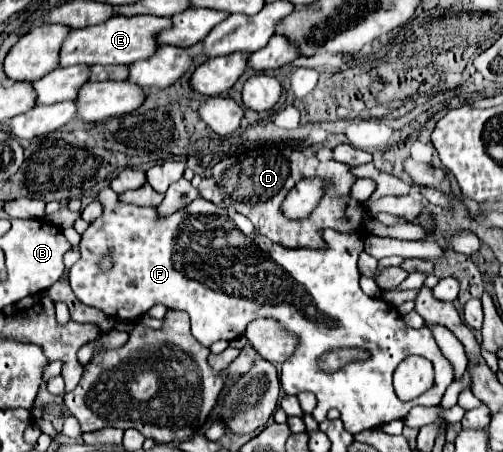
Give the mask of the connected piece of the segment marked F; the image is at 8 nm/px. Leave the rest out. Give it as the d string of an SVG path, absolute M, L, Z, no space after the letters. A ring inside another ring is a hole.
M107 187L99 193L99 201L105 211L99 219L95 219L87 231L81 235L81 259L71 267L69 281L77 299L85 305L91 305L103 311L107 317L115 317L121 321L137 321L145 315L153 305L163 303L169 309L183 309L191 317L193 337L203 345L211 347L217 341L233 341L243 335L249 321L257 317L275 317L279 323L299 335L299 349L281 365L281 387L287 395L297 395L301 391L311 391L317 395L317 409L313 409L313 417L317 423L325 421L327 411L331 407L341 411L341 421L345 429L355 435L365 429L373 429L385 425L393 419L405 419L411 407L415 405L439 405L445 389L453 383L453 365L437 347L431 331L427 327L411 329L401 319L399 311L385 303L379 297L367 297L359 287L359 269L357 259L363 251L363 235L361 233L339 233L327 229L325 247L321 249L287 249L283 245L271 243L267 237L255 233L251 221L235 209L215 205L205 199L195 199L183 213L175 213L167 217L167 221L155 221L153 207L137 207L121 203L119 197ZM103 255L113 257L113 269L101 271L99 259ZM335 349L367 349L371 353L369 359L351 361L339 371L325 373L319 369L317 361L325 351ZM409 355L423 355L435 367L435 383L429 391L425 391L419 399L409 403L397 399L391 377L397 365Z

